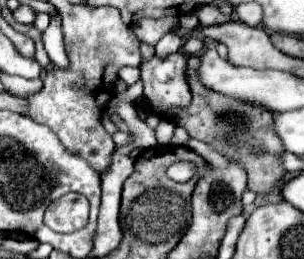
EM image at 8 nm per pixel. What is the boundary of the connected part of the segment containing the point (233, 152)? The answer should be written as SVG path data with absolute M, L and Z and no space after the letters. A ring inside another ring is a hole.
M192 55L188 59L188 81L192 89L192 105L178 109L176 119L182 123L182 127L190 133L192 139L214 143L214 147L228 157L230 161L240 163L248 173L248 189L254 193L268 193L282 177L286 175L286 169L280 163L280 157L286 153L282 141L278 141L278 135L274 133L274 121L272 111L262 109L258 105L246 105L234 99L228 99L222 93L214 93L212 89L206 89L198 81L198 57Z

